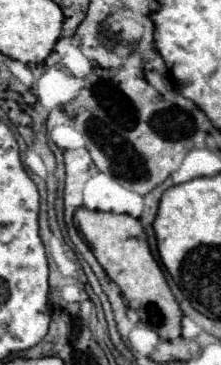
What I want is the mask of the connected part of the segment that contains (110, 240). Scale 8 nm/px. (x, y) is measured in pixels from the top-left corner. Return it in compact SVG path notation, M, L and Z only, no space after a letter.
M77 208L73 214L73 222L91 246L97 262L103 266L107 276L119 286L127 306L139 316L139 320L153 328L165 340L179 338L183 312L177 300L173 298L159 264L151 256L141 222L129 214L113 214L87 208Z

